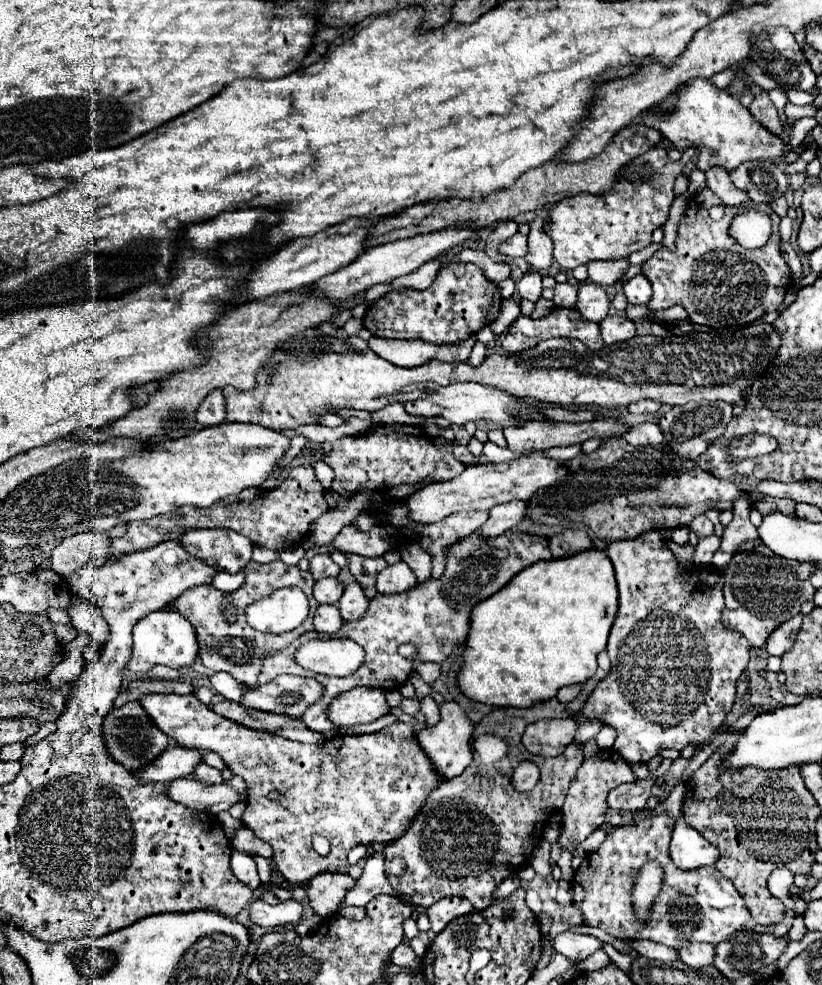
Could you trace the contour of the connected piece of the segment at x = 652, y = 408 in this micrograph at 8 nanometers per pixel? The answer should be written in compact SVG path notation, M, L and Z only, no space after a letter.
M640 400L640 402L632 402L626 406L626 410L632 414L652 414L652 412L658 412L660 408L662 404L656 400Z

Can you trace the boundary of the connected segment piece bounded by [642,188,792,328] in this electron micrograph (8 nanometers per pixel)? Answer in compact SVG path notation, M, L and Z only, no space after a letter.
M704 188L704 198L694 194L680 220L676 250L662 246L648 262L642 264L642 274L654 288L652 300L648 304L650 310L664 310L680 304L686 308L690 322L726 328L752 324L782 304L784 294L792 286L792 272L780 254L780 216L774 214L768 204L748 202L748 206L754 206L772 218L774 232L764 248L746 250L728 236L730 220L734 218L732 206L726 206L726 214L718 222L708 216L708 208L718 204L722 204L720 198L708 188Z

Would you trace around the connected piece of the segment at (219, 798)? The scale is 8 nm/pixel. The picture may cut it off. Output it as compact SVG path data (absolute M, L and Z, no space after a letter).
M178 778L170 782L168 796L184 804L186 808L194 810L206 810L212 814L218 814L222 810L228 810L236 802L246 802L246 792L238 792L228 784L204 784L194 778Z

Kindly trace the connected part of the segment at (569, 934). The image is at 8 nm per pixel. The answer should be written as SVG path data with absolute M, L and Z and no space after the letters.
M568 928L566 932L560 932L554 938L554 950L558 954L566 956L570 962L582 962L582 960L586 960L600 946L602 946L602 942L598 938L588 936L588 934L572 932L572 928Z

